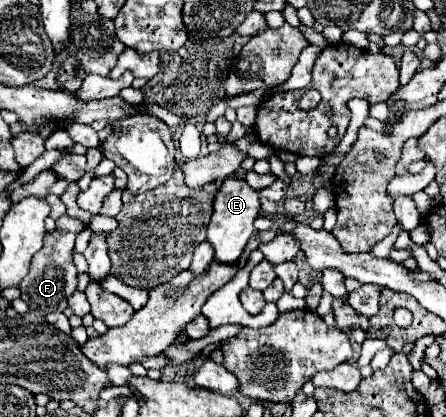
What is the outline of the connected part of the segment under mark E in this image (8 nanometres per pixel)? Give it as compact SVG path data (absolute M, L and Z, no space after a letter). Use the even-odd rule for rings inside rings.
M228 177L222 187L216 193L214 199L214 213L208 225L208 237L206 241L212 245L214 249L214 259L220 263L236 263L242 255L242 251L246 249L252 233L254 233L254 219L258 217L260 211L260 201L258 201L258 191L250 189L248 183L244 179L236 179L236 177Z

